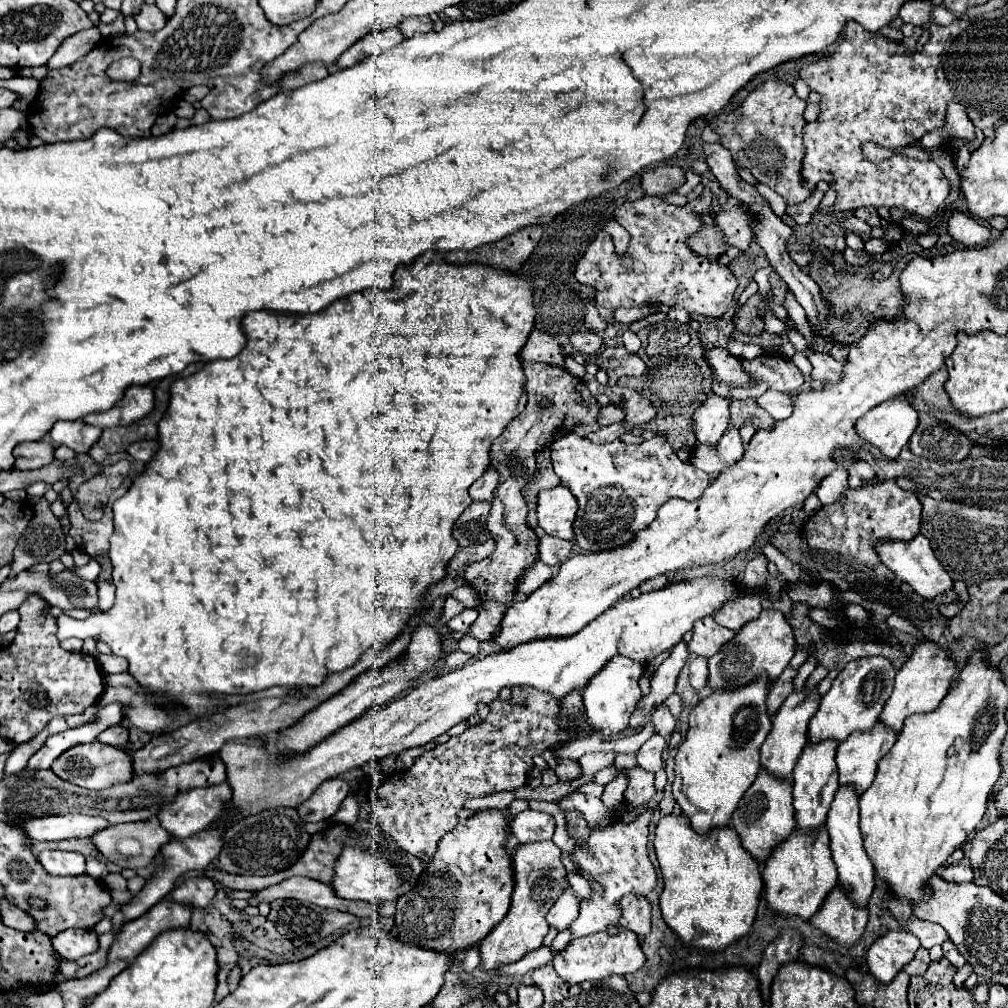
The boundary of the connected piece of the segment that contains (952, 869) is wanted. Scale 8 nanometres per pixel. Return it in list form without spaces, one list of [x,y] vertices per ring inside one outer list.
[[[950,865],[940,873],[940,877],[948,883],[968,883],[972,881],[972,869],[966,865]]]

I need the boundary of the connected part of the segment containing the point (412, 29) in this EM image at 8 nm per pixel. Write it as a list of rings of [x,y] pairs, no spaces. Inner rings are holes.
[[[408,17],[400,23],[400,31],[404,35],[404,39],[410,39],[414,33],[428,33],[432,31],[434,23],[430,21],[430,17]]]

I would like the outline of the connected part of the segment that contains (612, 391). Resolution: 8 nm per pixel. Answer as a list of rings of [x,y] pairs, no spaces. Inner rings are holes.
[[[589,373],[583,376],[582,381],[586,383],[594,397],[606,394],[610,397],[612,403],[622,405],[626,409],[626,423],[628,425],[640,427],[642,423],[648,423],[648,421],[656,419],[654,405],[646,397],[642,397],[638,391],[628,389],[628,387],[620,387],[620,385],[600,385],[596,377]]]

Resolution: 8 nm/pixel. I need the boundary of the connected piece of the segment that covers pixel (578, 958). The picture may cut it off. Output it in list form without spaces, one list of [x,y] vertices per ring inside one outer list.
[[[622,931],[618,935],[608,935],[608,933],[594,933],[588,937],[578,937],[576,941],[570,941],[566,949],[560,953],[554,953],[552,965],[556,973],[568,981],[568,983],[582,983],[582,981],[594,981],[594,979],[604,979],[608,975],[628,975],[638,971],[646,963],[646,955],[640,949],[640,941],[636,933]]]

